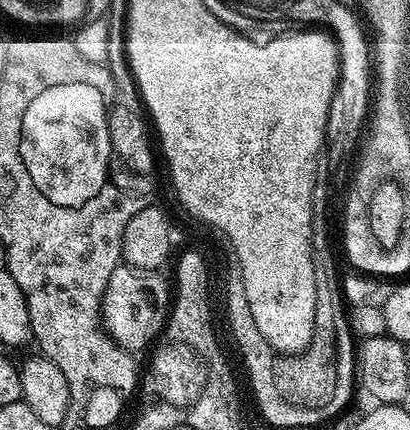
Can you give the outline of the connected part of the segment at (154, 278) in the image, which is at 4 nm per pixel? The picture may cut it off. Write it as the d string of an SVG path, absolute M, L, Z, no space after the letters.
M119 264L108 280L108 288L103 298L104 328L115 342L121 342L126 350L139 352L153 343L167 323L167 311L162 311L158 302L169 303L172 298L171 283L161 278L161 273L141 270L129 264Z

